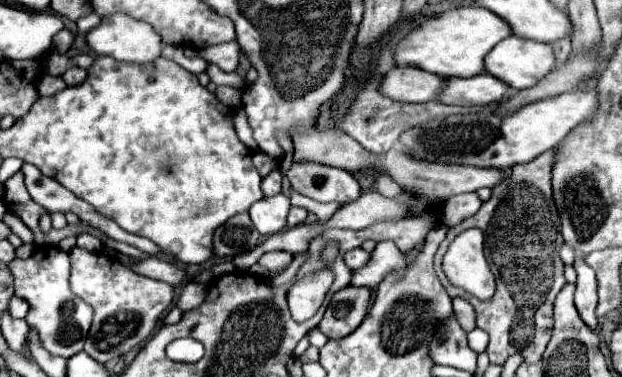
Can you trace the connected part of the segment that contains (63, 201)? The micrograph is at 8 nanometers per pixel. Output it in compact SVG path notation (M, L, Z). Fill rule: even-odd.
M24 164L24 166L22 166L22 172L24 172L24 176L26 176L26 188L28 188L28 192L30 192L32 200L36 200L36 202L38 202L40 206L44 206L48 212L68 212L68 210L72 210L80 220L86 220L90 226L94 226L94 228L98 228L98 230L106 232L106 234L108 234L110 238L114 238L114 240L128 242L128 244L132 244L132 246L136 246L136 248L140 248L140 250L148 252L148 254L152 254L152 256L162 254L162 250L160 250L152 240L146 240L146 238L140 238L140 236L136 236L136 234L128 234L128 232L124 232L124 230L122 230L114 220L108 220L108 218L100 216L100 214L98 214L90 204L86 204L84 200L76 198L68 188L64 188L62 184L58 184L54 178L44 176L36 166L32 166L32 164Z

